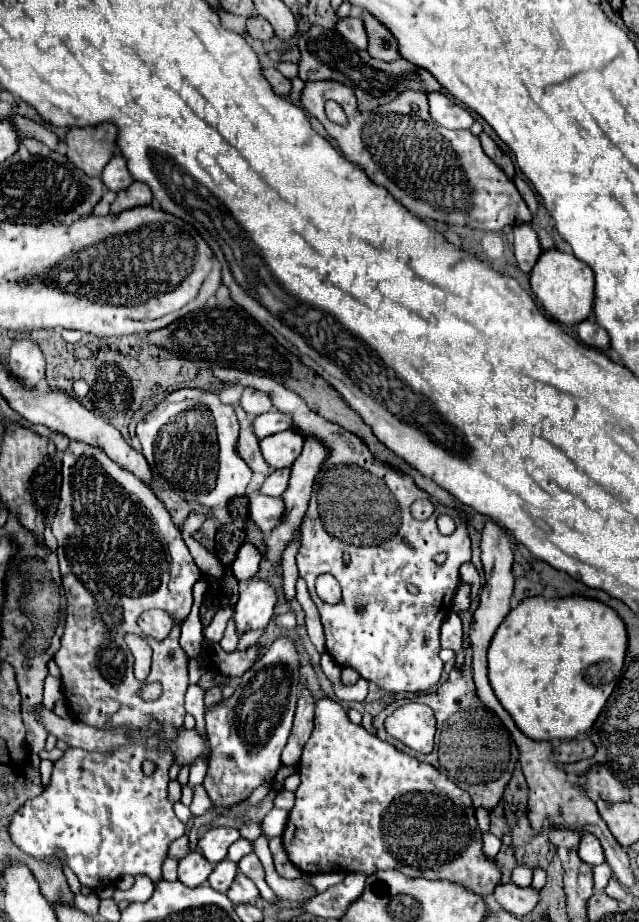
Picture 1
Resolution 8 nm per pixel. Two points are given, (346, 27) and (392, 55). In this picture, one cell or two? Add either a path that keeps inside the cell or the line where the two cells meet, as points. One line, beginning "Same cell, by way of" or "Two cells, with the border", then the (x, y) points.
Two cells, with the border (363, 19), (364, 27), (366, 28), (369, 37), (368, 50)

